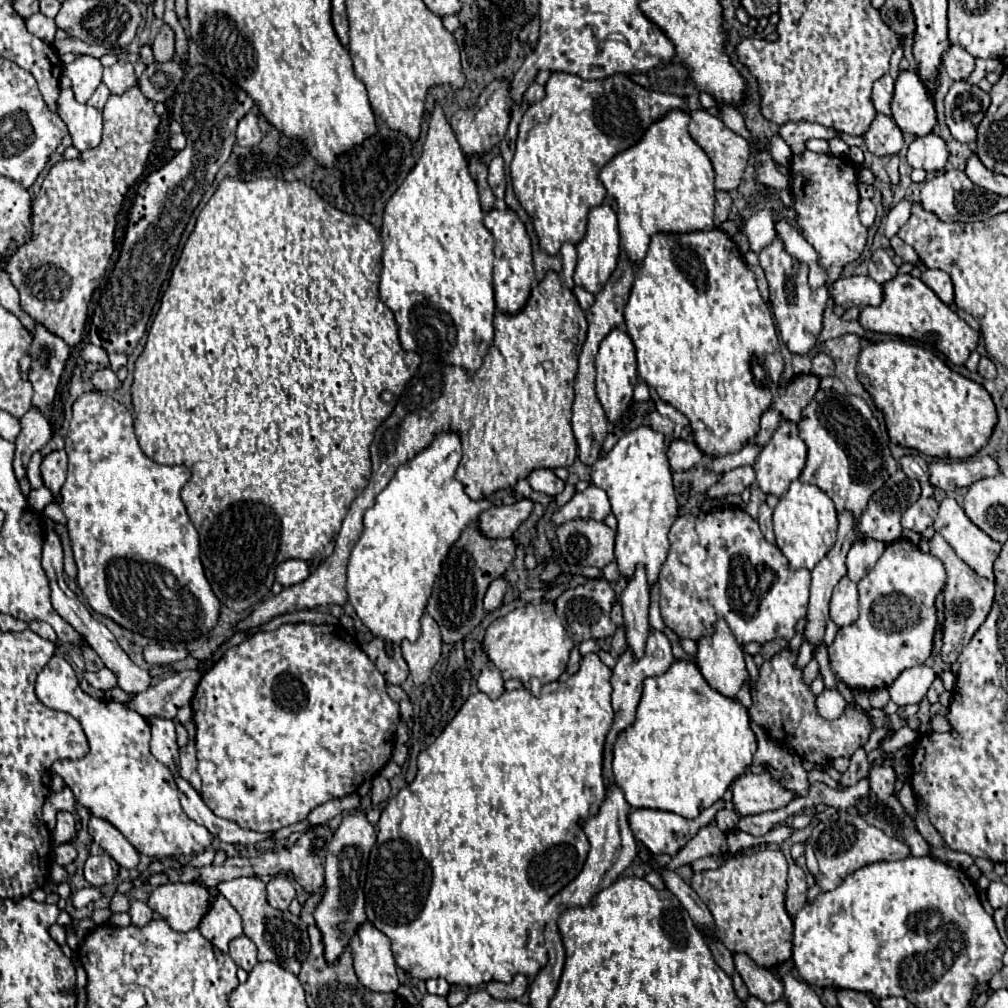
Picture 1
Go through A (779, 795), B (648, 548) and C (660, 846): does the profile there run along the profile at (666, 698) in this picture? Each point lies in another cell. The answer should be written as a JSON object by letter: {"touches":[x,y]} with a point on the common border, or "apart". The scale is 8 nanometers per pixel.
{"A":{"touches":[736,779]},"B":"apart","C":{"touches":[673,811]}}

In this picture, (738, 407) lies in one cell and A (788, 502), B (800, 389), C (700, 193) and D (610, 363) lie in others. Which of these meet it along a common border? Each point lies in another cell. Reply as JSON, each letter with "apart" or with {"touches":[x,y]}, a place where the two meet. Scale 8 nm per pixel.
{"A":"apart","B":{"touches":[773,400]},"C":{"touches":[671,233]},"D":{"touches":[635,351]}}

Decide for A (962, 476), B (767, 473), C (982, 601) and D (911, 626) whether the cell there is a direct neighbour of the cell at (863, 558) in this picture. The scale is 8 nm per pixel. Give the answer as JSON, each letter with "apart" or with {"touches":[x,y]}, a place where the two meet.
{"A":"apart","B":"apart","C":"apart","D":{"touches":[873,566]}}

